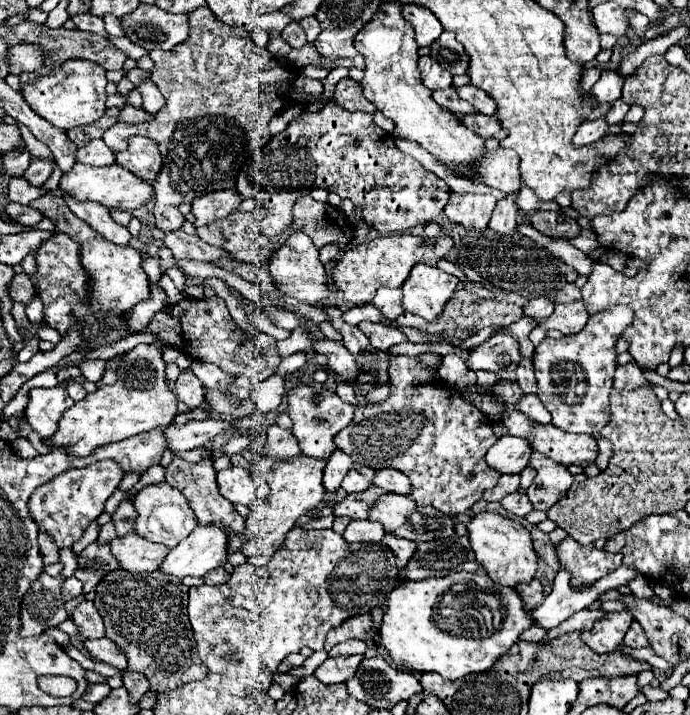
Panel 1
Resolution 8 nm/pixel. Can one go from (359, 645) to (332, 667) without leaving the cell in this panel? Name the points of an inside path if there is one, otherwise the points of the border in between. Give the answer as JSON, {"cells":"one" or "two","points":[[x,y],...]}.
{"cells":"two","points":[[329,657],[352,656],[353,654],[363,655]]}

